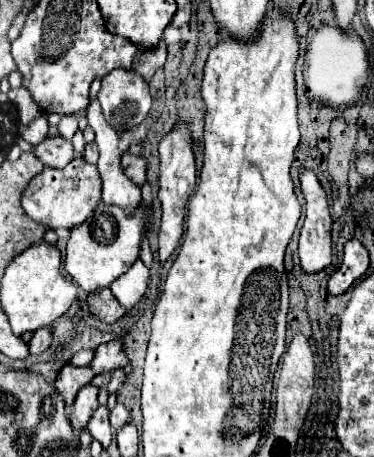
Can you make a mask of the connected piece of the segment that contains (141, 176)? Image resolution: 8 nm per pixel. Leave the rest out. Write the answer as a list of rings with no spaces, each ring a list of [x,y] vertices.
[[[124,153],[122,155],[122,161],[120,161],[124,173],[132,179],[134,185],[142,187],[146,183],[146,159],[140,157],[140,155],[130,155],[130,153]]]

